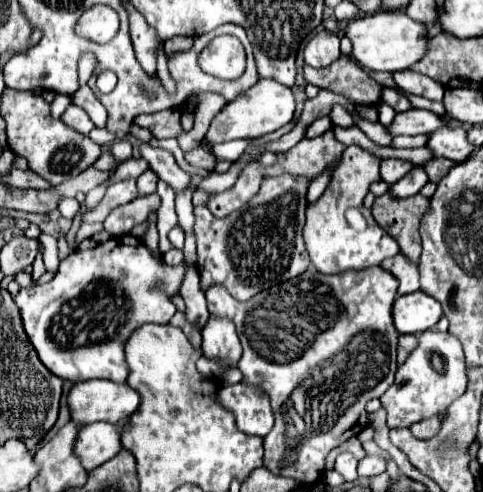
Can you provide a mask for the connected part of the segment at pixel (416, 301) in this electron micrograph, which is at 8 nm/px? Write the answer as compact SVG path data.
M417 290L407 296L397 296L393 302L393 324L399 334L417 334L433 328L443 310L439 302Z

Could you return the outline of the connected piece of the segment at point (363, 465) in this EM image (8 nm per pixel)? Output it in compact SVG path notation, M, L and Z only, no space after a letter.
M365 456L363 460L359 460L359 466L357 466L359 476L377 476L381 472L385 472L385 460L383 458Z

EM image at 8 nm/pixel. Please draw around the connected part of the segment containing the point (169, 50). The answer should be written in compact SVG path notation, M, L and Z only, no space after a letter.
M171 38L165 41L165 54L167 54L167 58L171 58L171 56L175 56L177 52L185 52L188 51L193 45L193 39L189 38Z

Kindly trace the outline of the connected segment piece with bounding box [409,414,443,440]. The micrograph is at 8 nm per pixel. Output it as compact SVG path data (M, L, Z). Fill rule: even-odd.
M437 414L435 418L425 418L423 422L415 422L415 426L411 426L411 434L415 434L415 438L433 438L435 434L439 434L441 430L441 422L443 422L443 414Z

